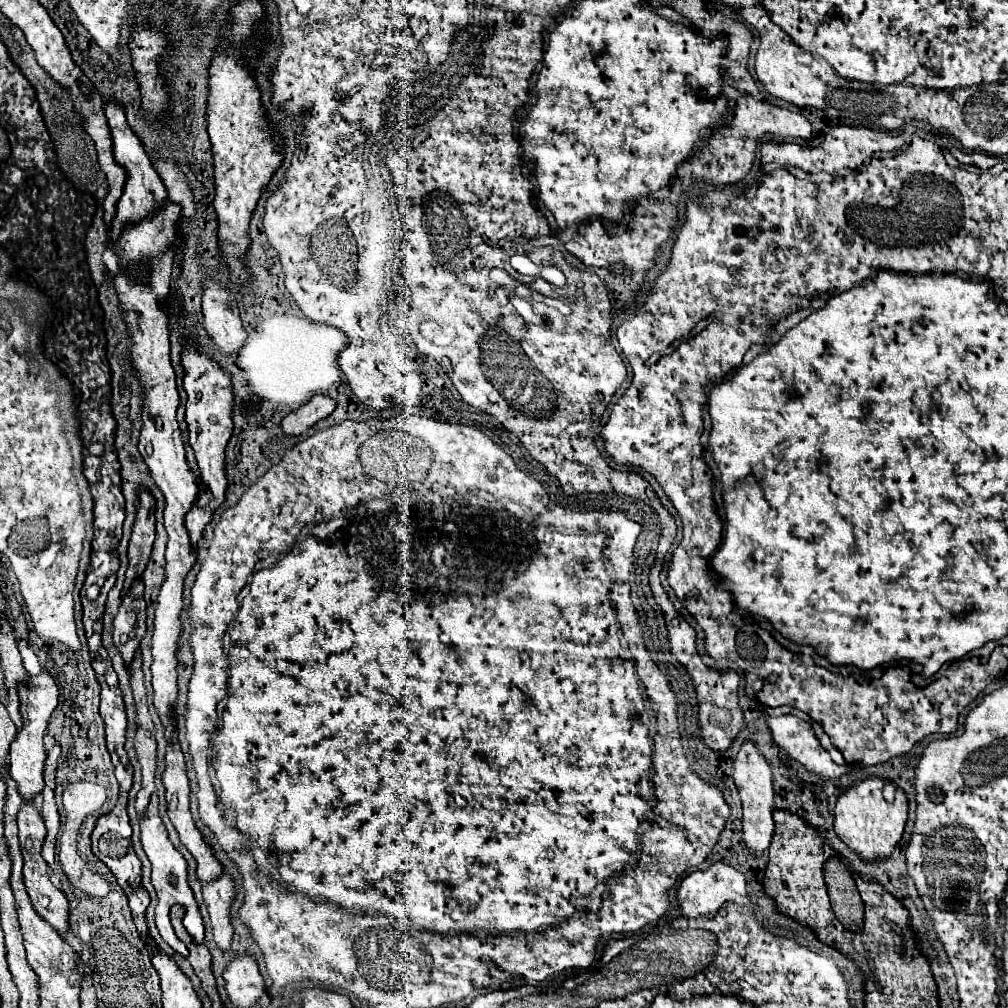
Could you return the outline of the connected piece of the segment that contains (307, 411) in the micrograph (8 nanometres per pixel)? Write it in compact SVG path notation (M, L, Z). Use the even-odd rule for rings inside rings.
M317 394L307 404L303 404L299 410L287 414L281 420L281 430L287 436L299 436L307 428L311 428L315 422L319 422L321 418L327 418L335 410L335 406L337 402L333 398Z

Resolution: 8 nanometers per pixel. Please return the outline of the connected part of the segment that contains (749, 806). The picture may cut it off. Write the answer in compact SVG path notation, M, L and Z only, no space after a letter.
M745 740L741 744L741 750L733 762L733 780L739 790L741 806L743 806L743 840L749 846L749 850L759 856L765 852L771 844L773 836L773 784L771 784L771 766L765 760L765 756L757 750L757 744L751 740Z

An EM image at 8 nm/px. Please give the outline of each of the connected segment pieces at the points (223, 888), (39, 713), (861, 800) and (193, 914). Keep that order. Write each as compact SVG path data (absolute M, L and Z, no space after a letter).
M221 874L215 882L209 882L203 886L203 898L207 904L207 912L211 916L213 940L223 952L229 950L231 938L233 938L233 926L229 918L233 896L235 896L235 886L229 874Z
M43 670L37 678L29 678L25 690L19 690L19 698L21 698L23 728L11 744L9 774L17 782L17 792L21 794L23 802L33 802L39 796L39 792L43 790L43 764L47 758L43 736L47 730L51 712L57 708L57 686L53 684L53 678L49 676L49 672Z
M865 778L857 780L847 792L843 792L835 806L835 832L837 836L853 848L863 860L889 856L895 844L901 840L907 822L907 796L901 788L897 788L895 800L887 802L881 794L883 778Z
M157 794L151 796L151 802L147 806L147 816L141 820L141 844L143 844L143 850L149 858L149 862L153 864L153 872L151 872L151 884L155 886L155 892L159 896L159 904L155 908L155 922L157 922L157 928L159 928L159 934L161 938L175 950L179 952L183 958L189 956L189 950L185 946L183 940L177 938L171 922L169 922L169 910L175 906L175 904L181 904L185 908L185 918L183 918L183 926L187 928L189 936L195 940L195 942L203 942L203 920L201 920L201 914L197 910L197 902L193 898L193 892L187 884L187 862L185 858L181 856L181 852L171 844L169 836L167 836L167 830L157 814Z

